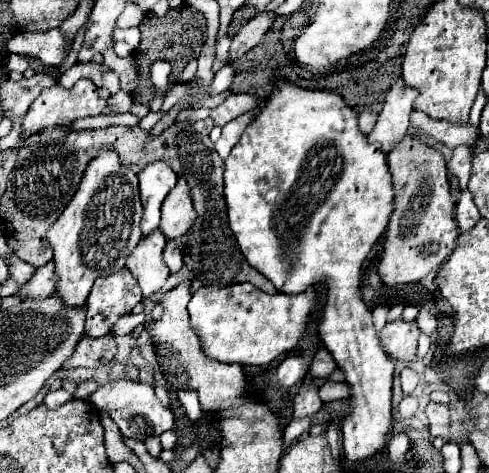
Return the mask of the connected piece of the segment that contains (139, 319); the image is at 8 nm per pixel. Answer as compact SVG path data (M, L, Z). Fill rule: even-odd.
M140 313L140 315L126 315L126 317L122 317L116 325L114 325L114 335L128 335L128 333L132 333L140 323L144 323L146 321L146 315L144 313Z

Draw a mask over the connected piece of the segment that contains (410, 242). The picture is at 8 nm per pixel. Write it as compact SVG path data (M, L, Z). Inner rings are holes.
M406 135L390 151L388 169L396 197L394 211L386 227L378 275L386 285L416 283L442 265L442 261L456 247L456 237L460 235L460 227L454 219L454 201L450 197L446 163L440 151L412 139L412 135Z

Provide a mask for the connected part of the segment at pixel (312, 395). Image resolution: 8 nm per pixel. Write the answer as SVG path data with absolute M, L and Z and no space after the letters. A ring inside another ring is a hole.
M308 373L300 385L298 395L294 397L294 417L306 417L314 415L322 409L322 399L318 395L318 387L314 387L314 377Z

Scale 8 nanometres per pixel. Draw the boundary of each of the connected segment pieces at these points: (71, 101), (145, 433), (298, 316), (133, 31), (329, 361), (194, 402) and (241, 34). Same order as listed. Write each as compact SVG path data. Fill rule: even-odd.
M80 79L80 81L76 81L74 87L68 89L68 91L64 91L60 85L54 85L54 87L50 87L48 91L42 91L42 93L34 99L34 103L32 103L32 107L28 109L26 119L24 119L24 123L22 123L22 135L20 135L20 139L28 137L28 135L32 135L32 133L38 133L40 129L52 127L52 125L72 123L72 121L82 119L82 117L86 117L86 115L100 115L104 107L106 107L106 101L100 101L98 89L96 89L96 85L94 85L90 79Z
M122 377L118 381L100 385L90 395L90 403L94 403L98 411L108 411L112 421L120 427L122 435L136 439L136 441L146 441L150 437L158 437L160 433L174 427L172 411L168 407L162 407L154 395L154 387L148 383L142 383L142 381L132 381L128 377Z
M234 283L228 287L200 287L188 303L188 313L208 357L238 365L268 365L300 343L318 303L320 297L314 287L298 295L268 295L252 283Z
M128 27L128 29L116 29L114 31L114 41L126 41L132 49L138 47L141 39L138 27Z
M320 347L312 359L312 365L310 365L312 375L318 379L328 379L336 369L338 367L336 367L336 361L332 359L332 353L326 351L326 347Z
M178 391L178 399L186 409L186 415L196 421L198 419L198 395L196 391Z
M258 13L256 17L252 17L248 23L244 23L240 27L240 31L232 37L232 45L228 51L228 63L240 59L246 51L250 51L254 45L260 43L262 35L270 29L272 21L274 21L274 13Z

